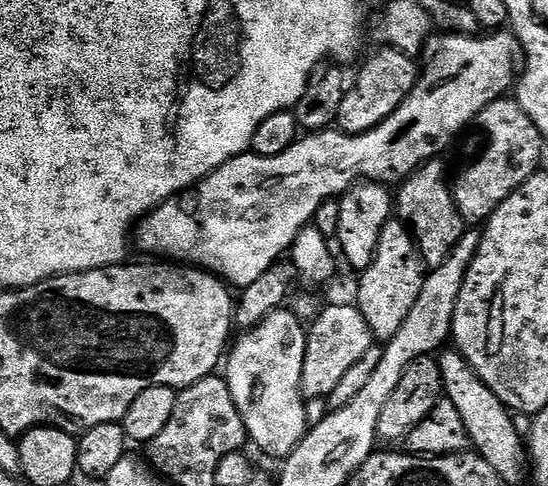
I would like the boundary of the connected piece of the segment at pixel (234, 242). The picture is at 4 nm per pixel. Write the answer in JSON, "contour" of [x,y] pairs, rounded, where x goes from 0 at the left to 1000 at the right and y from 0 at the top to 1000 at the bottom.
{"contour":[[[920,60],[867,72],[803,68],[783,78],[770,113],[776,121],[774,130],[770,121],[770,144],[755,183],[745,189],[734,216],[726,216],[726,224],[682,265],[659,278],[635,278],[619,265],[571,270],[542,286],[522,315],[507,315],[507,323],[458,315],[427,323],[391,348],[391,356],[356,385],[310,405],[263,444],[245,475],[246,506],[250,500],[259,514],[277,523],[272,527],[299,537],[327,537],[369,558],[385,558],[425,593],[447,595],[460,586],[489,553],[513,539],[516,516],[518,523],[531,519],[544,479],[575,453],[580,430],[588,430],[595,414],[619,412],[659,372],[728,381],[774,337],[808,321],[808,311],[859,245],[863,251],[887,216],[929,193],[938,171],[934,128],[940,121],[943,128],[945,95],[940,76]]]}

